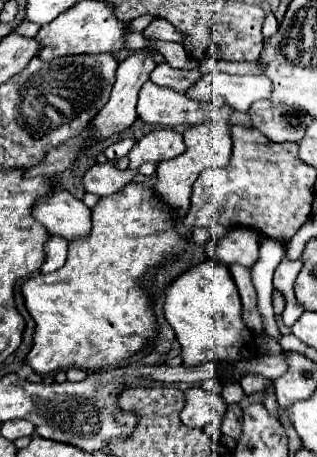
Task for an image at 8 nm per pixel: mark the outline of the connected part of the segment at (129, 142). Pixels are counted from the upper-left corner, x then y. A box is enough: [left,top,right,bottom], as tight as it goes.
[103,137,137,161]

